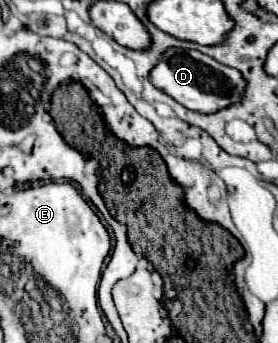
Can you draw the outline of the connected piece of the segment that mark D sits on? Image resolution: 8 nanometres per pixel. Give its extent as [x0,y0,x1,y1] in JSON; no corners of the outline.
[149,48,245,114]

